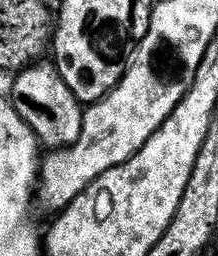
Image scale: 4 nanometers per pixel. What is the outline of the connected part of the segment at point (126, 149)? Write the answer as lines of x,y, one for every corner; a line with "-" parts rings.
149,42
147,46
134,47
129,69
121,81
104,98
82,111
77,141
65,148
44,153
39,164
39,196
45,199
47,207
52,210
66,208
95,177
131,158
131,154
135,154
139,146
143,146
143,142
155,134
167,114
171,114
171,110
175,110
183,98
181,86
163,86
149,74
147,58
141,62
141,56
147,54
149,48

